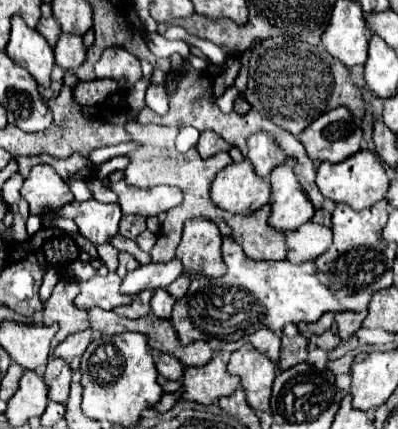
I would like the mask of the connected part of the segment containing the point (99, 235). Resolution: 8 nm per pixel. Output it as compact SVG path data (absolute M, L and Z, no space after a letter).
M71 201L61 209L47 209L41 215L41 223L47 225L57 217L69 217L77 223L81 235L85 235L93 245L107 243L109 237L117 235L122 211L118 203L91 201Z

